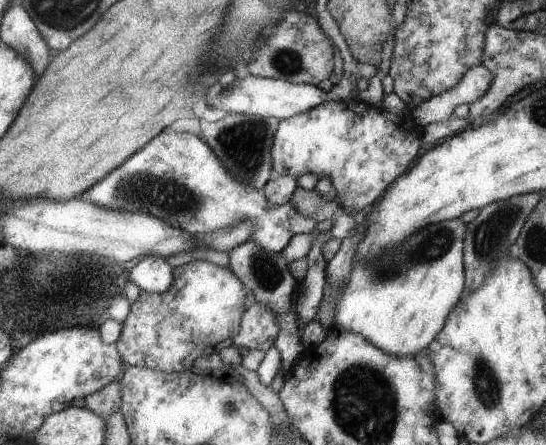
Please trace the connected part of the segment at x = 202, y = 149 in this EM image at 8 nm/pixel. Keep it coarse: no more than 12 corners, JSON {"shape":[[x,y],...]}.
{"shape":[[161,131],[78,195],[197,235],[249,220],[282,252],[316,222],[269,206],[201,136]]}

